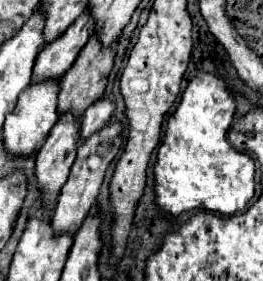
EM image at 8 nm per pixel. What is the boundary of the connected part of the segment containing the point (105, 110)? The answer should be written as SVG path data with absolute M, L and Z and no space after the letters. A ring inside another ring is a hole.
M107 98L107 100L97 100L81 118L81 142L85 142L91 134L95 134L97 130L105 128L105 124L109 124L111 120L111 114L113 114L113 100Z

